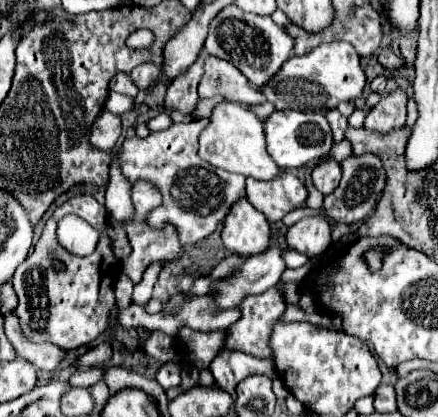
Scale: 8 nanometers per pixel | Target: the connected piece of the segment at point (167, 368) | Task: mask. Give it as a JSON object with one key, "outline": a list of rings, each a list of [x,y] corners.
{"outline":[[[167,362],[159,368],[157,372],[157,382],[167,390],[167,388],[175,388],[181,382],[181,368],[175,366],[173,362]]]}

